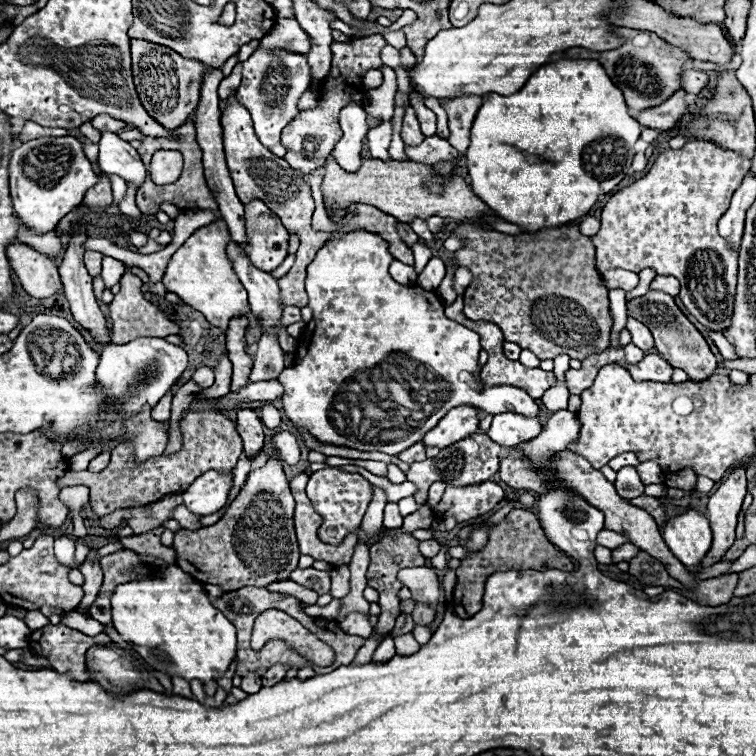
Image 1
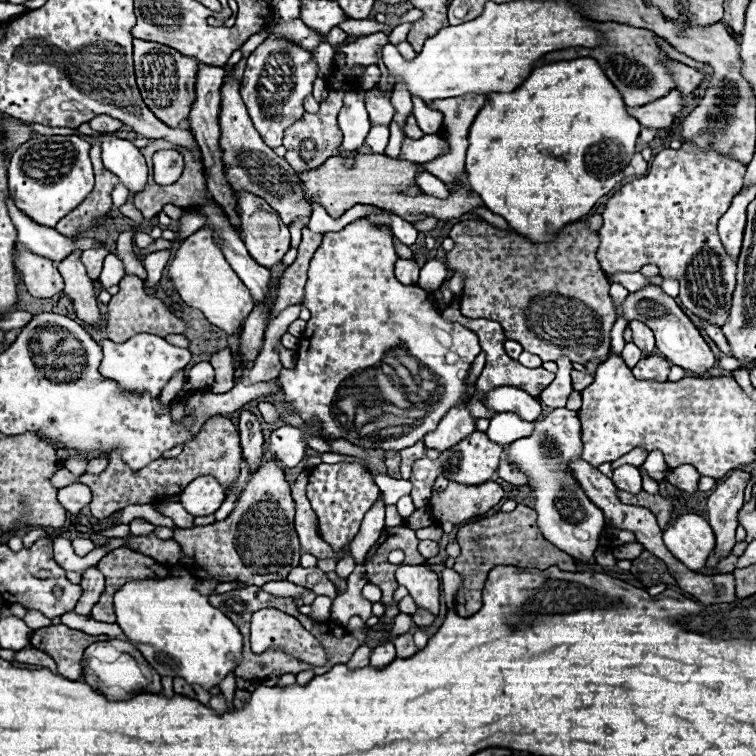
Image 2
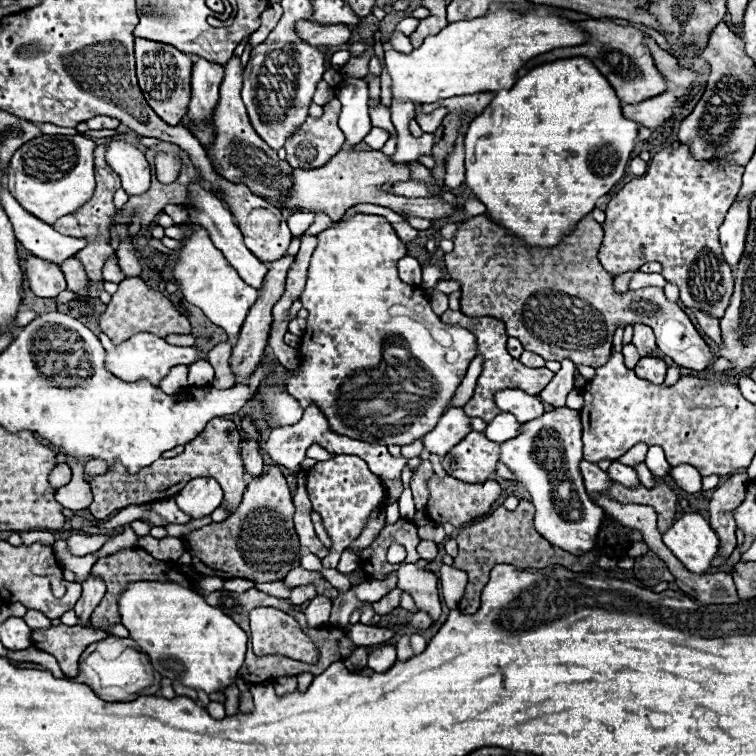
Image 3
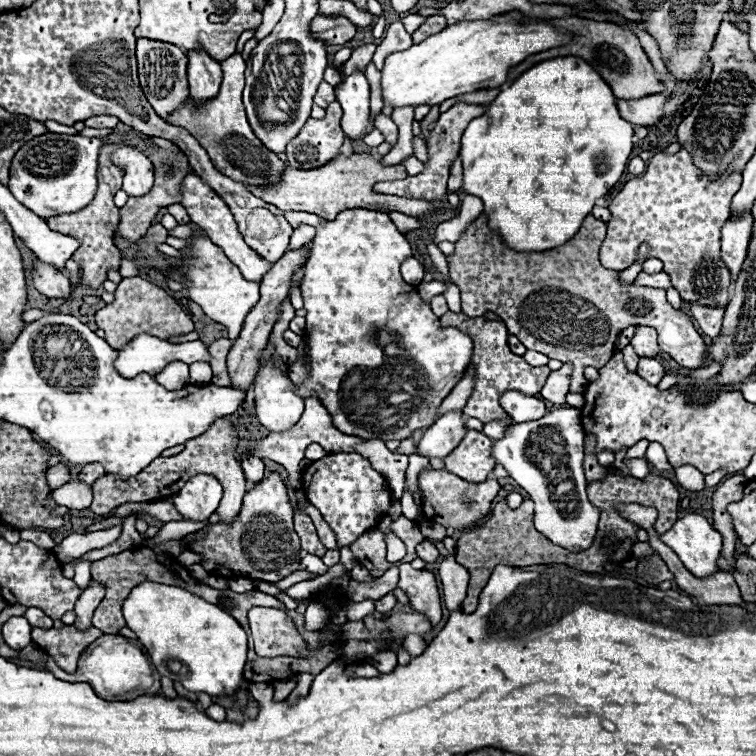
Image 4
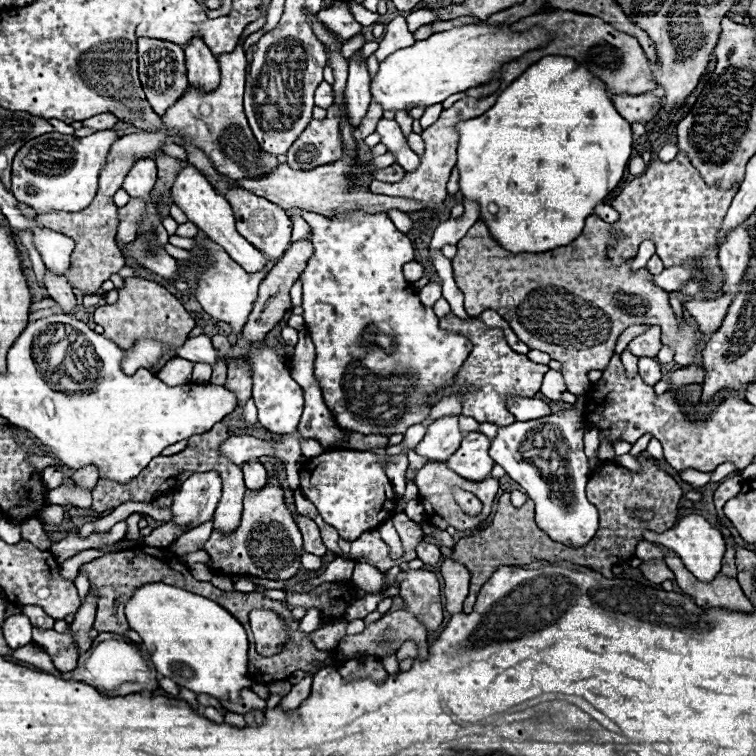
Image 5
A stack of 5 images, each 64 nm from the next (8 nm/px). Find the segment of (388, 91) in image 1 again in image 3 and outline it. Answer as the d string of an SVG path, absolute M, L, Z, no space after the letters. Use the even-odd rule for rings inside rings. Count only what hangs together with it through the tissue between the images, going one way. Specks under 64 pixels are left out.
M370 100L370 118L372 118L372 126L376 126L376 128L382 128L382 130L386 130L390 136L394 136L394 124L390 122L390 110L384 106L384 104L374 104L372 100Z

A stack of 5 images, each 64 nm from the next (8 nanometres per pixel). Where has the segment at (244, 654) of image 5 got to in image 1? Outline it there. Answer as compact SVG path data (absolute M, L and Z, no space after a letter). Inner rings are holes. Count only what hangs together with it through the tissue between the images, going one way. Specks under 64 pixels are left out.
M169 565L161 574L120 584L112 594L112 622L148 666L168 676L180 674L206 684L218 680L236 658L236 628L212 606L202 584L177 565Z

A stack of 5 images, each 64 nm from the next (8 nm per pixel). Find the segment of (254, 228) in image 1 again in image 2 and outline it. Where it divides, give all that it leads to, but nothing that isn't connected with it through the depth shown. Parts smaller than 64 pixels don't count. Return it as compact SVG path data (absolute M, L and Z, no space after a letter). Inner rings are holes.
M234 190L234 198L236 198L236 206L238 206L238 216L242 220L242 236L244 236L244 242L246 242L246 248L248 248L250 256L260 266L270 268L270 266L278 264L290 248L288 228L282 224L276 210L272 206L268 206L264 200L260 200L258 196L252 196L250 192L236 192Z

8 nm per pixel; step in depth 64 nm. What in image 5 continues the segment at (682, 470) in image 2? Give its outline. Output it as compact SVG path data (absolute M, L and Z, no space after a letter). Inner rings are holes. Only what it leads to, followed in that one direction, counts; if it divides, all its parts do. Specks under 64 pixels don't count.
M684 470L684 472L680 472L680 478L684 482L688 482L688 484L692 484L692 488L700 488L700 486L708 484L710 476L712 476L712 472L698 472L698 470Z

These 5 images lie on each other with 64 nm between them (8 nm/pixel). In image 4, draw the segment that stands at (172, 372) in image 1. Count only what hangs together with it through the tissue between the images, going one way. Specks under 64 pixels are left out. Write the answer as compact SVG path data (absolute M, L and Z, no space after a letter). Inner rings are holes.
M140 334L134 340L130 340L122 350L118 350L114 366L124 378L132 378L140 372L156 376L164 370L166 364L174 360L192 364L192 362L210 362L210 358L212 356L208 352L208 346L202 340L170 344L156 336Z

